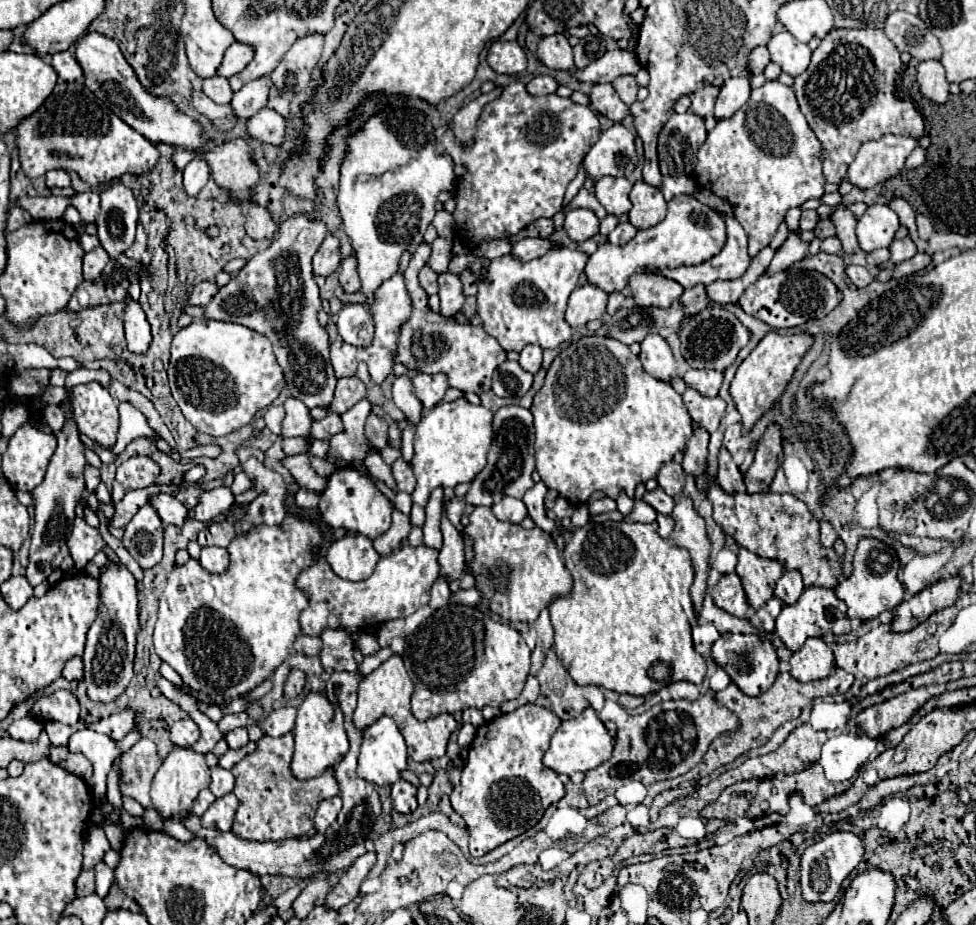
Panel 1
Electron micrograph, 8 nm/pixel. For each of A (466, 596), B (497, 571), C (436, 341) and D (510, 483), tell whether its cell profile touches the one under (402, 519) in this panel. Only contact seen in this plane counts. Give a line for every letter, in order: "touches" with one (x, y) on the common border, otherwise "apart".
A: apart
B: apart
C: apart
D: apart

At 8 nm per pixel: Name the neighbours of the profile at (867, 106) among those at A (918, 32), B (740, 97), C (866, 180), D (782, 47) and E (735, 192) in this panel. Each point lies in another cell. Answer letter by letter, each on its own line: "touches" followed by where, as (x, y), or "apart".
A: touches (891, 41)
B: apart
C: touches (877, 139)
D: touches (807, 67)
E: touches (806, 121)

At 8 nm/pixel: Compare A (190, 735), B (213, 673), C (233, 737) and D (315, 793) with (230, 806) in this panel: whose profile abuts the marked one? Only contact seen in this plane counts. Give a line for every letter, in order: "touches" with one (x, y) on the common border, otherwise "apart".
A: apart
B: apart
C: apart
D: touches (236, 809)

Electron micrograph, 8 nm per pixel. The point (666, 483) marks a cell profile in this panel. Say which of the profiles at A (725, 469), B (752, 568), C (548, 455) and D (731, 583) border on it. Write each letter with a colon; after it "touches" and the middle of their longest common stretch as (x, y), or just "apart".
A: apart
B: apart
C: touches (661, 467)
D: apart

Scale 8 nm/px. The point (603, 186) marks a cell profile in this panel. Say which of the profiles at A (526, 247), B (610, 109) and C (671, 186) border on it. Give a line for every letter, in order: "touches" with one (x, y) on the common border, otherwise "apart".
A: apart
B: apart
C: apart

